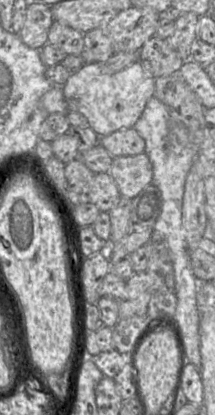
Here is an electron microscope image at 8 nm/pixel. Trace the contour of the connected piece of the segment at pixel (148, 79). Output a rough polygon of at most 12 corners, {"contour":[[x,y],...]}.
{"contour":[[138,60],[84,64],[62,88],[100,137],[134,127],[155,94]]}

